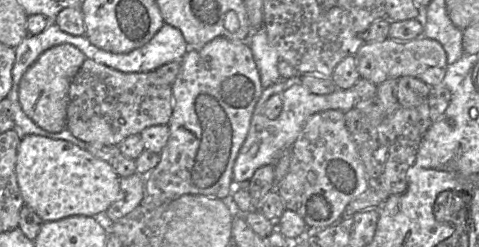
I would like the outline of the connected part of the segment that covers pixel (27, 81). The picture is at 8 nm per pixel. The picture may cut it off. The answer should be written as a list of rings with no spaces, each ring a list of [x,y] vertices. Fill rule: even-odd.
[[[59,44],[44,51],[22,76],[18,96],[24,113],[40,128],[59,133],[67,127],[69,89],[86,56],[71,44]]]

